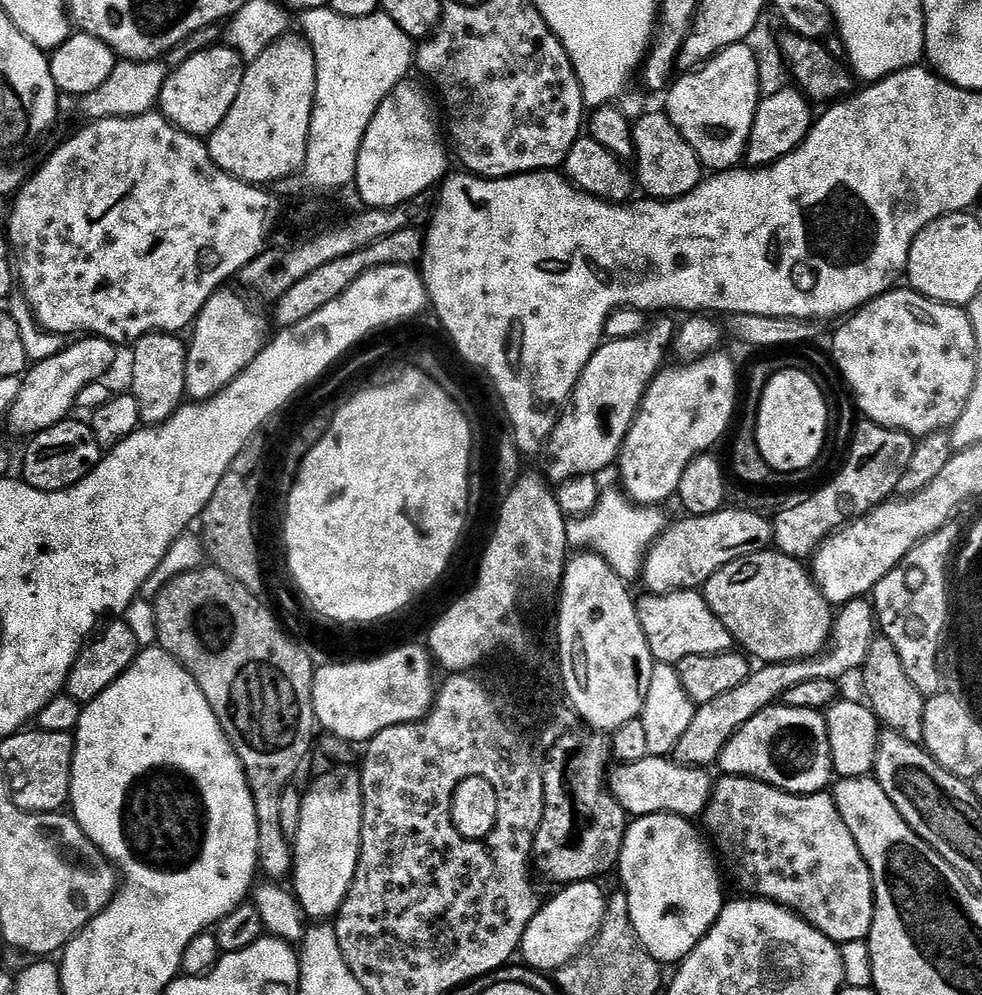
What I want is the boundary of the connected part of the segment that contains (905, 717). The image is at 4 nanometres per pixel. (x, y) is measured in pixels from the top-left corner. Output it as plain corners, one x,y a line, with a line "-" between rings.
875,639
868,658
862,667
864,688
868,691
867,703
885,729
905,736
910,742
920,744
924,739
924,706
926,696
906,676
903,663
888,639

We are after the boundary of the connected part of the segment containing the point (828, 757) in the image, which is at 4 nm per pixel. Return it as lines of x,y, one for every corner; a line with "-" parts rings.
783,706
764,708
754,714
726,742
718,759
719,766
721,773
761,780
799,796
823,792
834,780
830,734
825,713

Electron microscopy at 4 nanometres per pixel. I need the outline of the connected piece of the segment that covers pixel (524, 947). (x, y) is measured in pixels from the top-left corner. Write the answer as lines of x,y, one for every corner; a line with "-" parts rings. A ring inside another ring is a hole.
582,880
579,884
561,887
560,893
553,900
545,899
526,934
520,943
519,955
532,968
540,972
555,973
556,969
576,959
600,934
604,917
608,914
606,892
599,888
599,883

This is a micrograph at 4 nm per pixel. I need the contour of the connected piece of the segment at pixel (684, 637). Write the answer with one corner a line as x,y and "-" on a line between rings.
699,591
670,592
667,594
652,594
649,600
639,605
640,621
644,624
648,634
648,641
652,646
652,655
661,664
679,665
682,658
691,656
717,656
723,652
733,651
734,637
732,631
724,625
716,616
714,610
710,610
708,601

